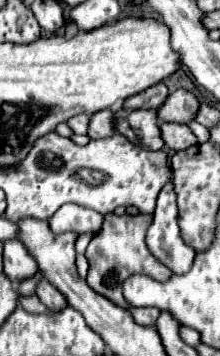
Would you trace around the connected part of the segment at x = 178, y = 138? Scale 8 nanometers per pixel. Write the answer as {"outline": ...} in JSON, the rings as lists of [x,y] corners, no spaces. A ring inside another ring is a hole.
{"outline":[[[159,122],[159,128],[161,128],[161,138],[163,138],[165,146],[169,146],[171,150],[185,150],[187,146],[197,144],[197,138],[185,124]]]}

